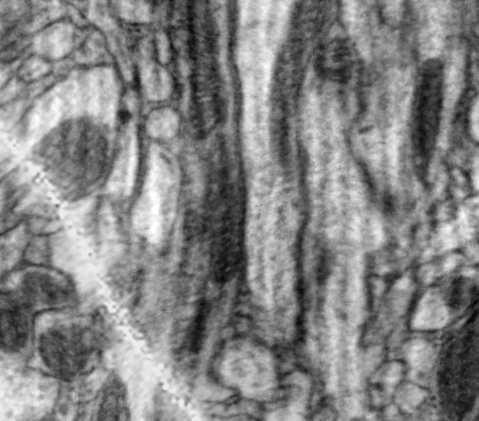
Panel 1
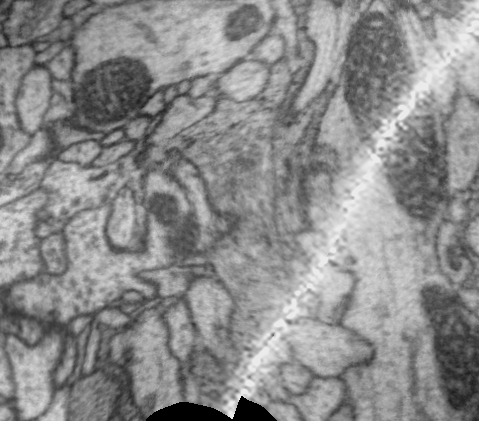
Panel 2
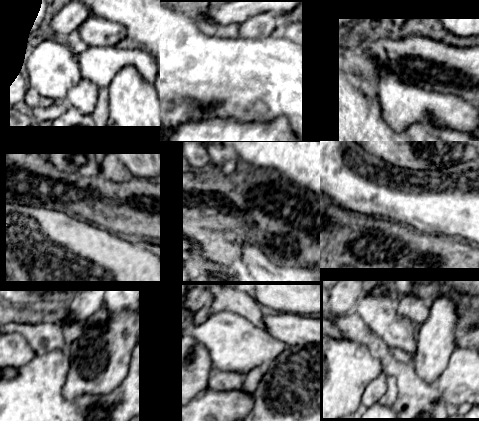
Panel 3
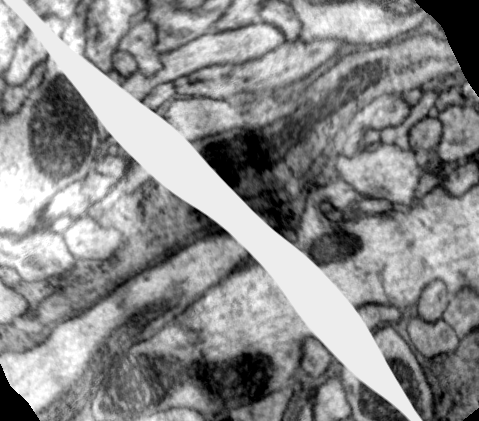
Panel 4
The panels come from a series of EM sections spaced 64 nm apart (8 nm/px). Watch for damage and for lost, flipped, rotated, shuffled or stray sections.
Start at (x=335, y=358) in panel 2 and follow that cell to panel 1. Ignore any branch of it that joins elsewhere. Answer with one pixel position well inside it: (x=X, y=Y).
(x=245, y=364)

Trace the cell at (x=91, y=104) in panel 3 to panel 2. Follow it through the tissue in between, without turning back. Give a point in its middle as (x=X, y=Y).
(x=296, y=377)

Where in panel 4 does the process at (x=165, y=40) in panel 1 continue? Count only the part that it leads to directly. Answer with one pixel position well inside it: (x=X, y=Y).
(x=10, y=276)

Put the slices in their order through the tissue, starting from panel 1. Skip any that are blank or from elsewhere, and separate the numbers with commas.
1, 3, 4, 2

